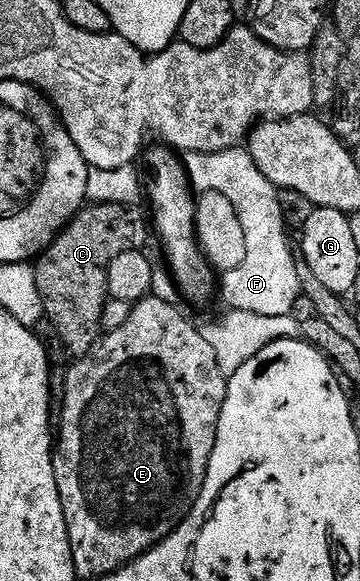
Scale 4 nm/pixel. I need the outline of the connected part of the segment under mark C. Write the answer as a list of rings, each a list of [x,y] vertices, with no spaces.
[[[88,204],[80,209],[80,212],[76,217],[68,223],[62,231],[60,231],[60,234],[56,237],[54,243],[50,245],[45,252],[41,252],[38,259],[35,261],[36,285],[38,286],[38,294],[42,298],[42,306],[44,307],[44,315],[47,323],[52,323],[53,330],[60,335],[60,340],[64,343],[65,350],[72,355],[72,358],[87,356],[102,335],[102,329],[100,327],[102,314],[104,313],[104,307],[110,303],[110,297],[108,294],[108,271],[110,270],[110,262],[114,262],[114,258],[118,258],[118,254],[138,252],[145,247],[143,244],[148,240],[148,232],[150,236],[150,220],[146,215],[145,209],[144,212],[142,209],[143,207],[133,206],[130,204]]]

